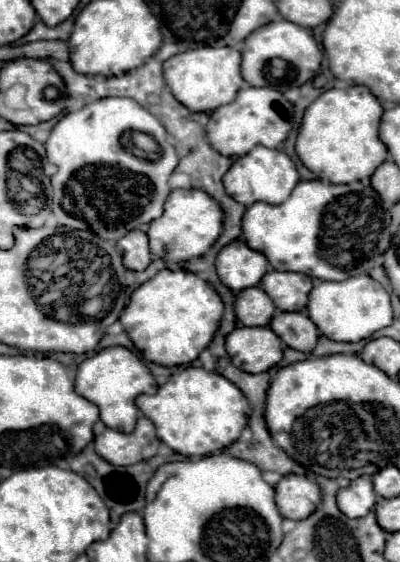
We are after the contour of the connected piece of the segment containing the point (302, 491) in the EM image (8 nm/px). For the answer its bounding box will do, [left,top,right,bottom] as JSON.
[276,475,320,519]

